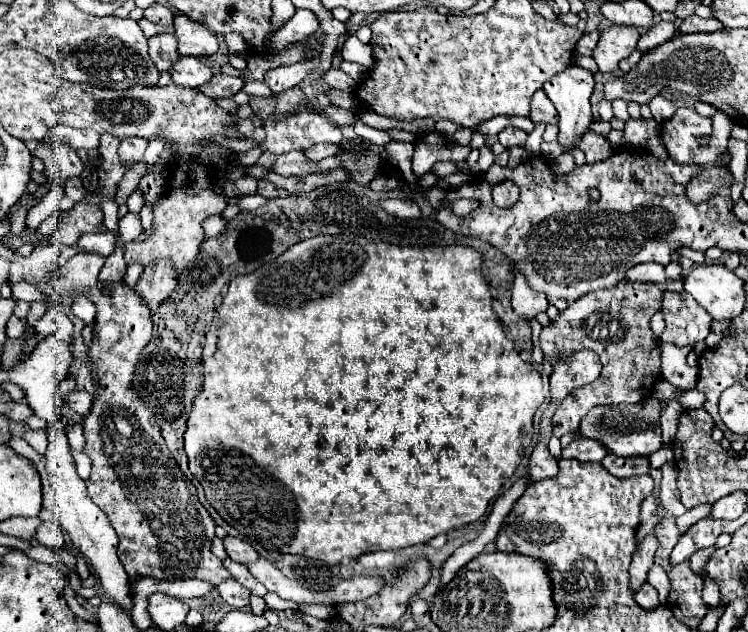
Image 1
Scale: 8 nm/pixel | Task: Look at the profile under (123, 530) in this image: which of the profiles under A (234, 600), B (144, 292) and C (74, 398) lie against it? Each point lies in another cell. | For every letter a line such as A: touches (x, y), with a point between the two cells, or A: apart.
A: touches (224, 581)
B: touches (142, 300)
C: touches (89, 408)

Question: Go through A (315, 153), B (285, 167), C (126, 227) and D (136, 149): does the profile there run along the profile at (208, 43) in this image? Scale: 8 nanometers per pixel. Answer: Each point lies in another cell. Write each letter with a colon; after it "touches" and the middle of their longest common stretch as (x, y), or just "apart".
A: apart
B: apart
C: apart
D: apart

